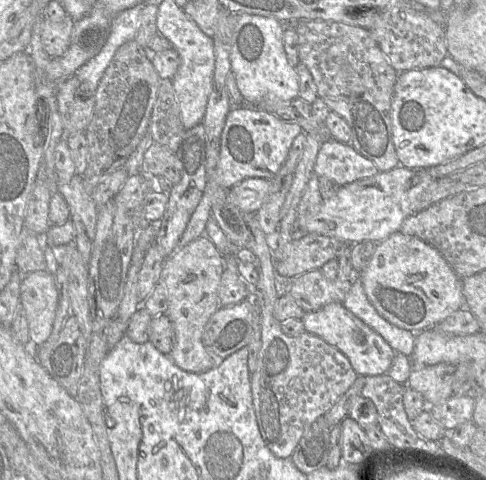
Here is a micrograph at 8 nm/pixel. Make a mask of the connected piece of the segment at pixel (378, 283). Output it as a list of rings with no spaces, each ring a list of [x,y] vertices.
[[[401,231],[375,243],[374,254],[359,277],[368,300],[388,322],[417,334],[465,307],[462,279],[434,246]]]

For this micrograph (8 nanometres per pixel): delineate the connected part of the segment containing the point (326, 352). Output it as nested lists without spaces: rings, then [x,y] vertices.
[[[218,189],[211,204],[211,217],[215,219],[228,241],[237,248],[250,250],[257,258],[258,281],[250,286],[250,297],[260,313],[261,348],[256,370],[250,376],[252,403],[262,439],[278,458],[290,458],[305,431],[318,417],[323,416],[354,383],[358,374],[347,357],[322,338],[304,331],[297,336],[287,336],[280,329],[273,310],[280,296],[279,277],[274,269],[271,250],[266,243],[266,234],[260,229],[255,213],[245,213],[228,201],[229,189]]]

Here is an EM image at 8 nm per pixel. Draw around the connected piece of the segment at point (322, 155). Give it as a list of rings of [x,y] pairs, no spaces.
[[[329,139],[320,146],[313,167],[314,175],[331,179],[339,186],[378,173],[374,163],[356,152],[351,144],[335,139]]]

